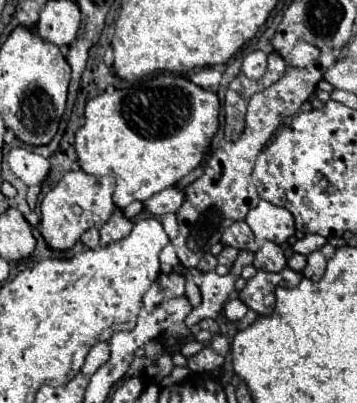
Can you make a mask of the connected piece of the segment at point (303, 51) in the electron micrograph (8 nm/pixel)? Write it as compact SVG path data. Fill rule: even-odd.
M297 43L293 53L297 53L297 61L295 61L297 67L305 67L307 63L311 63L311 61L315 61L319 57L319 49L309 45L309 43Z

